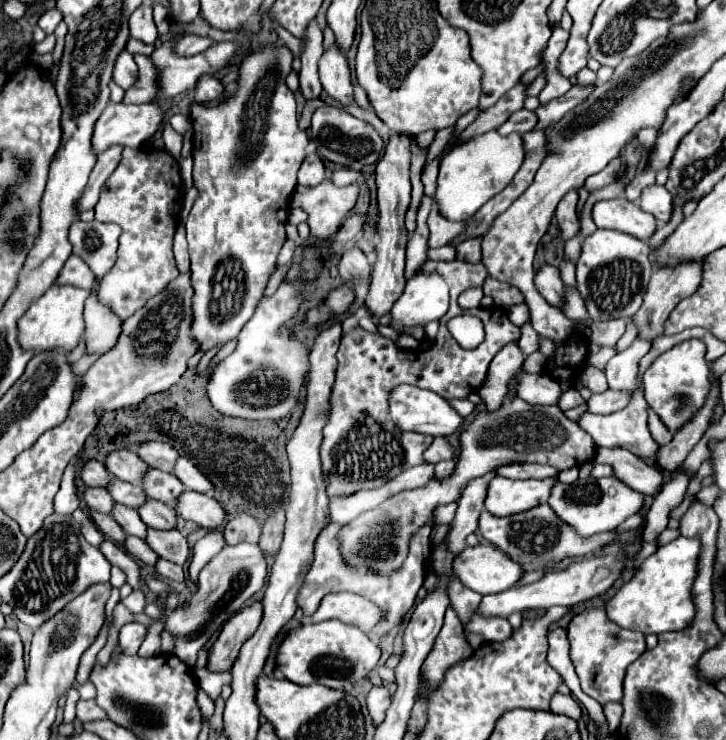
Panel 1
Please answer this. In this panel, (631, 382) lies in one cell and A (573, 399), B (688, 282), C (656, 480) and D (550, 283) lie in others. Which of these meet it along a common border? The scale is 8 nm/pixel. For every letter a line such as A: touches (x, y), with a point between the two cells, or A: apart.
A: apart
B: touches (644, 339)
C: apart
D: apart

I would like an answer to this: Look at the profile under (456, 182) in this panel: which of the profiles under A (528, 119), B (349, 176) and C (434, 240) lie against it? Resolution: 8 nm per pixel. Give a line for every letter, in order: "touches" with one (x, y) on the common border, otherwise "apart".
A: touches (508, 134)
B: apart
C: touches (447, 218)

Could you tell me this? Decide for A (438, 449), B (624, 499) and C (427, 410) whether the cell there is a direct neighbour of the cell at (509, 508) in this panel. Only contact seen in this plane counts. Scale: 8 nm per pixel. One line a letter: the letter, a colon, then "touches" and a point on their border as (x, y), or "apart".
A: apart
B: touches (551, 490)
C: apart

